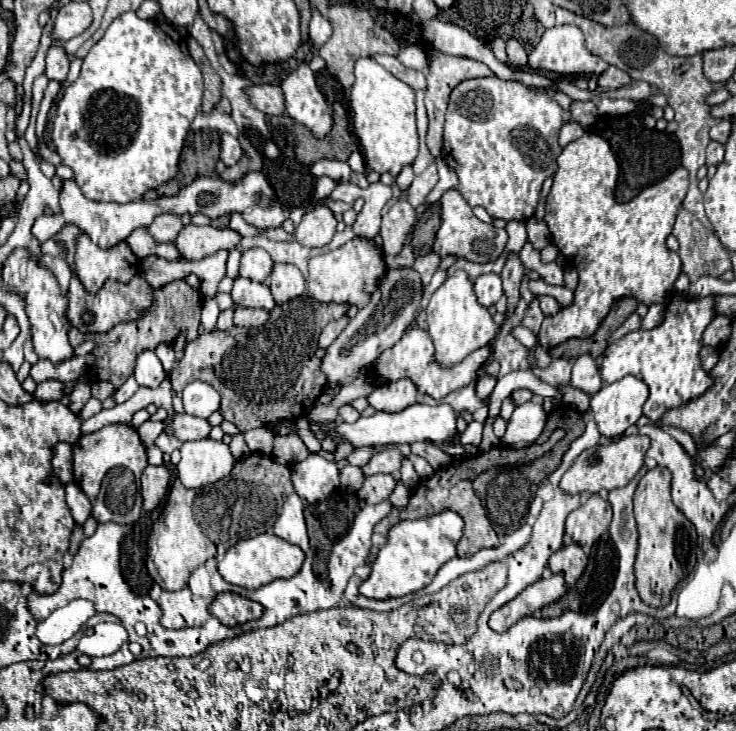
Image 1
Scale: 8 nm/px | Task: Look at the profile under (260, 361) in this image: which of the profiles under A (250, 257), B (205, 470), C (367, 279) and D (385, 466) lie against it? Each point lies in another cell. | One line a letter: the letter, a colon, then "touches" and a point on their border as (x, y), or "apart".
A: apart
B: apart
C: touches (327, 302)
D: apart

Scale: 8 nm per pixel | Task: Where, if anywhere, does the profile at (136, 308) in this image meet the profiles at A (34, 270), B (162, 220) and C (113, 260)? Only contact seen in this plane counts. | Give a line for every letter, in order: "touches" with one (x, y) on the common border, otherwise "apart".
A: touches (67, 309)
B: apart
C: touches (103, 283)

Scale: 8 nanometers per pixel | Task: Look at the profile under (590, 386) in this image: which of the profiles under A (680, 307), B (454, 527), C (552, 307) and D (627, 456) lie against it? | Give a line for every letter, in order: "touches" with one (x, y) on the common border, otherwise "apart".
A: touches (599, 371)
B: apart
C: apart
D: apart

